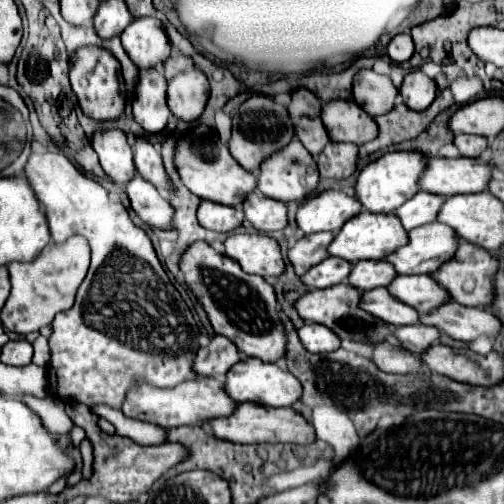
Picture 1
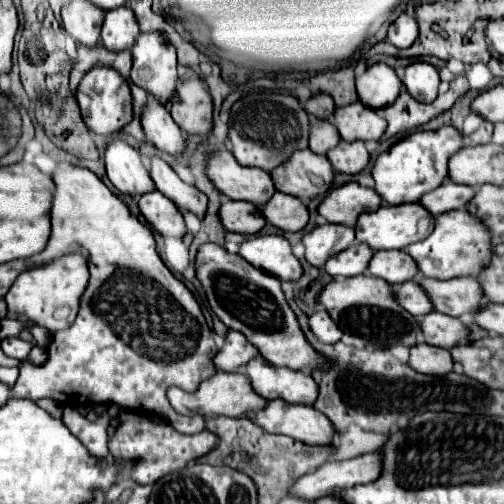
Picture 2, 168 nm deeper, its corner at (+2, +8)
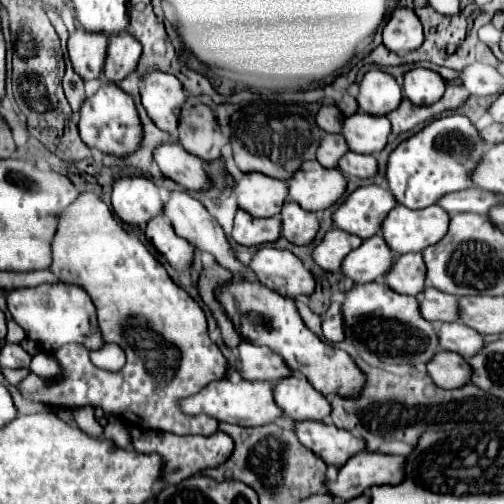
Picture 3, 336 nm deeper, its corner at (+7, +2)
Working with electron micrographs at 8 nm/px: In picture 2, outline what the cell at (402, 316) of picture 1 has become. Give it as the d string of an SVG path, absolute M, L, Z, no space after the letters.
M418 272L416 278L405 282L405 284L397 284L393 286L397 300L401 302L401 306L405 310L409 310L413 316L425 316L429 312L433 312L433 304L427 292L423 290L420 281L426 278L422 272Z

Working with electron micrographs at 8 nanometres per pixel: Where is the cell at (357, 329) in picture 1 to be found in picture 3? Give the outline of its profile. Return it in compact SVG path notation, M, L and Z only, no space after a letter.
M354 284L342 302L342 318L346 338L352 340L360 354L368 352L378 358L392 358L396 364L414 364L428 362L438 352L438 336L432 324L420 316L418 300L414 296L396 294L386 284Z

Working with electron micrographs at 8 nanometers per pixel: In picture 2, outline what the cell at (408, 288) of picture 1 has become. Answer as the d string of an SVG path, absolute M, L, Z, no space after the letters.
M425 278L421 280L421 286L427 290L433 306L437 312L449 314L463 321L466 317L468 323L464 323L470 330L469 339L471 340L471 324L474 323L473 314L487 304L487 298L483 294L481 284L477 278L453 278L453 280L433 280Z

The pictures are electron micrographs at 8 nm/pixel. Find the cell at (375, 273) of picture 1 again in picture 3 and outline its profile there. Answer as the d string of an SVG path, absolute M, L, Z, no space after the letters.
M410 252L410 254L402 254L394 258L384 278L394 292L418 296L420 290L424 290L426 286L424 272L426 272L426 266L422 262L422 256L418 252Z

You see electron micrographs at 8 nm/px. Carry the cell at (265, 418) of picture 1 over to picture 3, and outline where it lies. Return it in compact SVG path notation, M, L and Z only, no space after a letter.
M294 422L294 430L302 446L306 446L314 454L318 454L326 464L332 464L336 468L344 466L350 456L364 450L364 442L360 438L332 426L330 422Z

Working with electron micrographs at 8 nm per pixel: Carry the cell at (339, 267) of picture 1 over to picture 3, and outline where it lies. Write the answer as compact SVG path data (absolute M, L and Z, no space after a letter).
M376 234L368 240L364 240L360 248L352 250L342 260L340 272L346 278L354 280L356 284L372 282L372 280L382 282L382 278L384 278L386 270L390 268L390 264L392 264L392 252L386 246L386 242Z

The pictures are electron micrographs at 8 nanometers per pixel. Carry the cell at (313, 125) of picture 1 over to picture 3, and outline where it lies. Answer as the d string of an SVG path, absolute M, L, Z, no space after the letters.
M326 134L316 150L316 160L324 168L334 168L336 162L348 152L348 144L342 134Z

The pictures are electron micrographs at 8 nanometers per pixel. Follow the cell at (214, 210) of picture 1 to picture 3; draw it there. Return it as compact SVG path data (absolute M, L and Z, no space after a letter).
M238 210L234 218L232 238L242 246L260 246L276 242L280 238L280 220L256 218L244 210Z

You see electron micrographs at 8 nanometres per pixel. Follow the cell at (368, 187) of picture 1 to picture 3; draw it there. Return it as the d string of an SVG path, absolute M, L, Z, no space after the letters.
M452 114L446 118L438 118L426 128L422 128L412 138L404 140L388 158L386 164L386 182L396 202L418 210L432 206L438 198L448 192L458 192L472 186L470 172L486 152L486 144L482 142L478 130L466 116Z

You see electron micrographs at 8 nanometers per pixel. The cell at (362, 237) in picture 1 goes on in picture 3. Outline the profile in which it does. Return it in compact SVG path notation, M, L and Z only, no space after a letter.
M396 206L382 220L378 234L384 238L394 256L422 252L426 246L440 242L448 230L448 214L440 206L410 210Z

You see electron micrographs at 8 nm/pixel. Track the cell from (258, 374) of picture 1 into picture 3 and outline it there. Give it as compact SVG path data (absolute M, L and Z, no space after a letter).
M288 376L274 384L274 402L292 420L326 420L330 402L304 376Z

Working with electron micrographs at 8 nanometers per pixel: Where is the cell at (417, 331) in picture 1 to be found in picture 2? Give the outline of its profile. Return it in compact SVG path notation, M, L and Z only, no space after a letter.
M441 312L427 314L419 324L423 330L425 342L431 346L451 350L451 348L467 342L467 338L469 338L469 328L465 324L461 324L461 320L441 314Z

